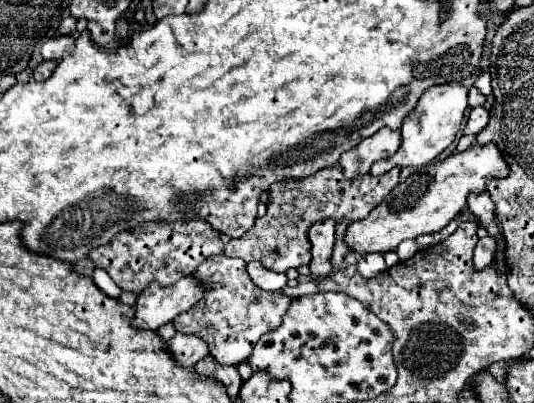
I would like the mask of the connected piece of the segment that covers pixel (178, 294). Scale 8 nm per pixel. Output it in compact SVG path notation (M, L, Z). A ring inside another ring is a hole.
M187 275L187 279L179 279L171 287L159 287L159 283L151 283L135 303L135 319L133 325L141 329L159 329L161 325L173 321L179 313L187 311L199 301L203 295L203 287L199 287L199 279Z

